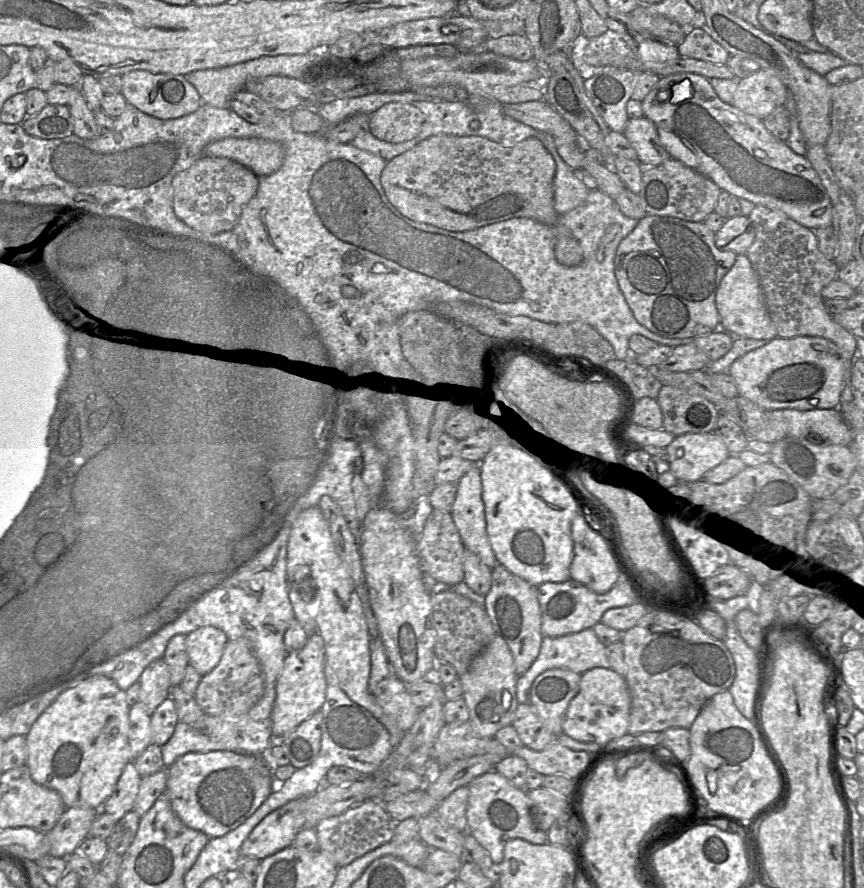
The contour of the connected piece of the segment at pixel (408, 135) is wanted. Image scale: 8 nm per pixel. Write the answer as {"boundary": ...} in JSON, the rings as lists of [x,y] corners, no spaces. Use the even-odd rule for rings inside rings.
{"boundary":[[[391,102],[370,114],[368,131],[379,140],[402,143],[416,137],[423,123],[423,113],[411,103]]]}

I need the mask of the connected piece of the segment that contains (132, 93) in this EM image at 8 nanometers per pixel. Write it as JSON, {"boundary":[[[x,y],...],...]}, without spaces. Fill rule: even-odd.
{"boundary":[[[134,70],[122,75],[121,94],[141,112],[159,119],[175,119],[196,111],[202,99],[183,75]]]}

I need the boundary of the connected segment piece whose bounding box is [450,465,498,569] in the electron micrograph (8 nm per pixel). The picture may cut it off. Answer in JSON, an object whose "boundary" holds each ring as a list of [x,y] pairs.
{"boundary":[[[474,465],[456,484],[451,508],[453,522],[466,549],[477,554],[489,567],[498,564],[486,532],[479,465]]]}

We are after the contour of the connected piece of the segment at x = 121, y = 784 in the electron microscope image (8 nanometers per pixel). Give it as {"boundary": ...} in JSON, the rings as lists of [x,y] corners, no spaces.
{"boundary":[[[129,761],[124,767],[113,793],[99,811],[106,812],[118,822],[126,813],[134,809],[141,778],[134,761]]]}

